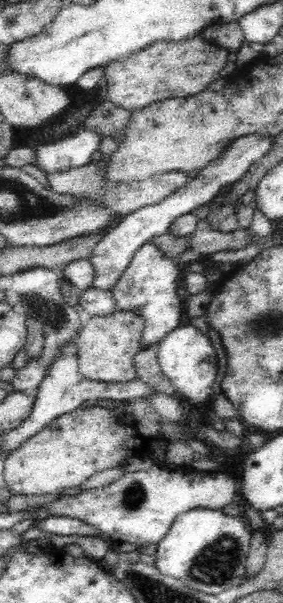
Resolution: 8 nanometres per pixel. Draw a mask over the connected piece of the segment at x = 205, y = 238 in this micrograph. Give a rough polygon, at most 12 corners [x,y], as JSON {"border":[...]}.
{"border":[[199,221],[189,236],[198,254],[235,251],[253,243],[251,231],[225,233]]}

